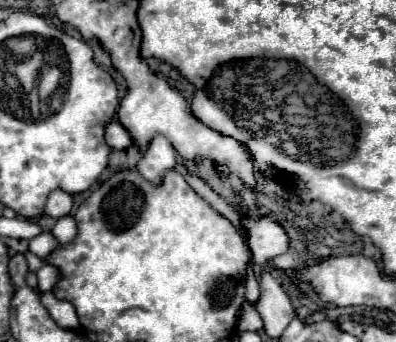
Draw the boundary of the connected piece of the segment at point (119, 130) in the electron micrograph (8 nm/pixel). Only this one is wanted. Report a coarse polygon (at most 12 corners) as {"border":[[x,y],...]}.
{"border":[[118,120],[106,126],[106,144],[112,150],[132,146],[128,130]]}

